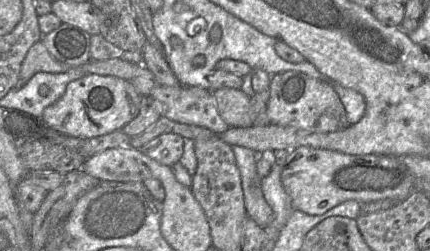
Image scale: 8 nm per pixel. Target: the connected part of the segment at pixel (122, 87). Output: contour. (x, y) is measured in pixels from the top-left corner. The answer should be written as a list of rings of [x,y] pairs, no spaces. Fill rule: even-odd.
[[[86,74],[67,85],[64,95],[44,109],[42,119],[47,126],[65,135],[91,139],[122,130],[138,115],[140,99],[130,81],[115,76]]]

